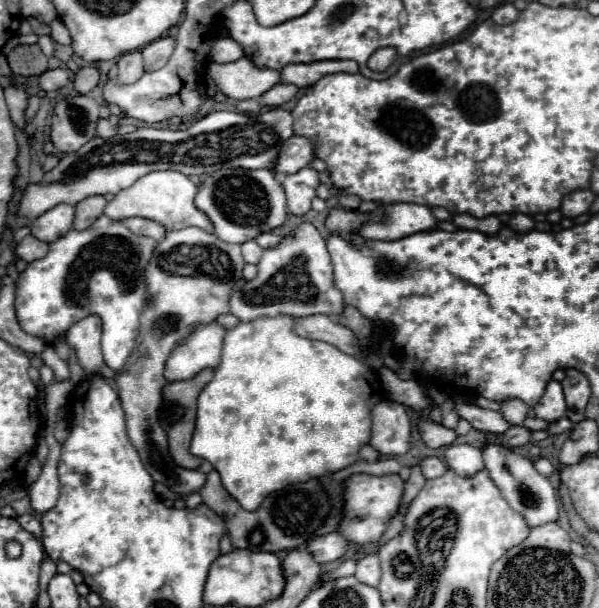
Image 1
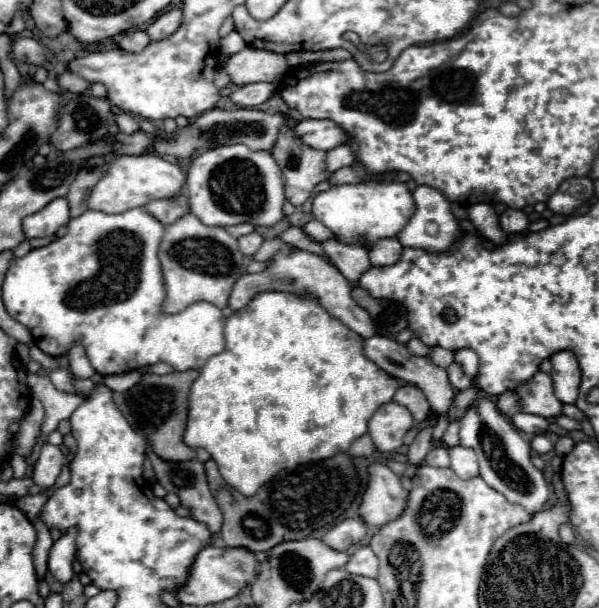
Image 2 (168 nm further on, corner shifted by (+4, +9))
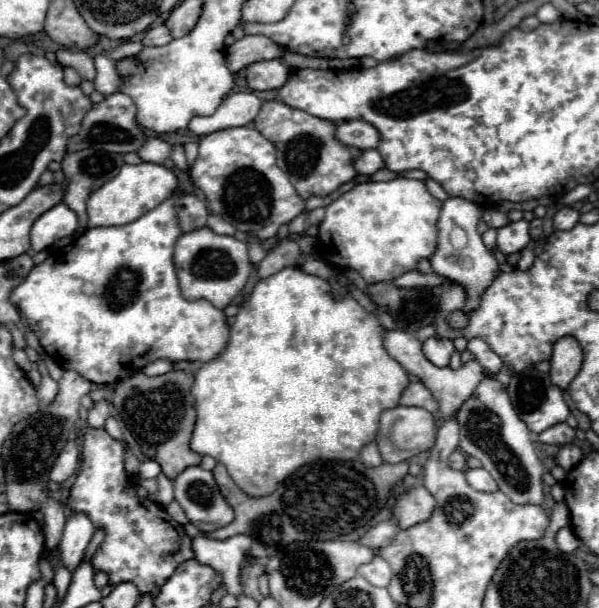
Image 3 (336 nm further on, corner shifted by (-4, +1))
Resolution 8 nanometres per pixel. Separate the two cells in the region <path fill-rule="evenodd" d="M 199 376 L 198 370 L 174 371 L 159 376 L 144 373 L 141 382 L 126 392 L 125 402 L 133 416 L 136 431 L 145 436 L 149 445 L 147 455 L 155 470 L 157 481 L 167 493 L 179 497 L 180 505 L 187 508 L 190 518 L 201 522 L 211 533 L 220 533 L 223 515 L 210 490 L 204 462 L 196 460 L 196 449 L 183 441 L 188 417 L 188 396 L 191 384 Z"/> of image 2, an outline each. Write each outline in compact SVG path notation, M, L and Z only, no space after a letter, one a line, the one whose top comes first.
M198 370L174 371L159 376L144 373L141 382L126 392L125 402L133 416L136 431L145 436L149 450L166 462L185 462L196 459L196 449L183 441L188 417L188 396L191 384L199 376Z
M148 451L147 455L155 470L155 481L157 481L167 493L175 494L179 497L180 505L187 508L190 518L201 522L211 533L220 533L223 524L223 515L213 493L210 490L210 483L208 483L204 462L199 460L187 460L185 462L166 462L161 460L159 456L152 451Z

